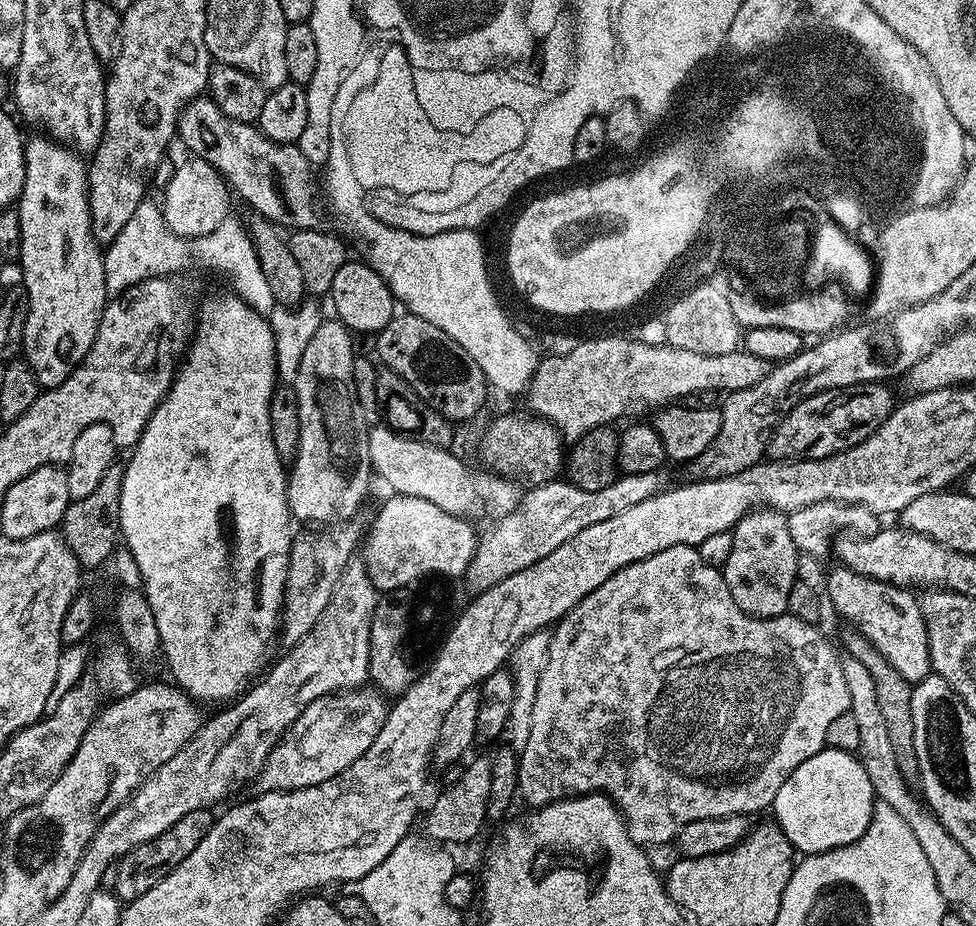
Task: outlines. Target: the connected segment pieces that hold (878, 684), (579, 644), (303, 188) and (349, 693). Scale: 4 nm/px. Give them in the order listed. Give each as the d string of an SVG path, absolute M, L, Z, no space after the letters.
M845 627L845 632L841 634L840 640L844 643L844 652L847 655L858 658L862 666L870 672L870 678L874 678L874 691L877 697L880 713L886 725L886 731L890 737L890 746L894 749L894 759L898 762L898 770L902 770L905 780L912 782L920 775L918 770L918 754L914 754L914 718L910 714L910 698L912 697L913 681L902 678L882 654L872 645L862 633L855 628Z
M691 544L670 546L670 550L662 550L650 558L639 560L622 570L618 570L613 576L606 578L606 582L602 582L602 586L598 586L598 590L586 594L586 598L582 598L582 602L578 602L578 606L574 606L564 617L557 620L551 629L550 658L548 659L546 670L542 670L542 678L538 682L538 695L534 697L534 710L532 711L532 721L530 722L530 738L526 738L524 747L519 749L518 752L520 762L519 799L522 798L526 803L532 804L528 806L531 806L533 809L538 809L546 804L553 804L555 800L563 800L573 796L587 796L589 792L605 792L612 797L612 801L616 803L620 812L627 815L624 823L629 828L629 836L635 844L641 846L673 843L677 834L682 830L682 826L686 826L686 822L694 822L698 818L743 816L745 814L753 814L752 812L760 812L763 808L764 811L771 809L778 790L782 790L782 782L786 782L786 778L790 778L790 774L794 774L794 770L798 770L798 766L802 766L802 762L806 762L806 758L814 758L814 754L818 754L826 747L826 726L830 726L830 722L834 722L834 718L838 718L838 714L848 711L850 706L850 690L846 690L846 678L844 677L844 666L841 657L839 655L836 657L836 652L832 649L831 642L819 632L820 630L815 624L807 624L787 614L774 616L770 620L763 620L757 616L746 614L734 602L734 598L724 581L723 571L710 566L706 562L702 562L702 554L699 547Z
M209 96L196 97L180 112L177 137L179 143L181 140L188 149L186 151L191 155L210 162L210 166L219 170L224 175L224 181L227 182L229 189L235 195L237 192L253 208L252 212L257 217L263 217L284 230L315 228L321 223L319 221L320 208L316 205L318 188L317 185L316 188L312 185L314 168L296 144L278 144L266 138L256 124L238 122L237 119L222 114L222 110L219 110L217 104Z
M361 686L333 692L331 696L310 702L287 732L283 733L282 738L271 745L266 763L259 769L260 777L259 772L255 777L255 791L293 792L306 786L318 786L342 774L342 770L362 758L362 754L370 750L374 738L378 738L378 730L382 730L390 707L389 701L383 698L375 687Z

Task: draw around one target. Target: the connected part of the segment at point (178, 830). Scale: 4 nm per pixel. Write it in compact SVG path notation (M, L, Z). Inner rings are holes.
M207 808L190 810L190 814L186 814L186 818L174 822L174 826L170 826L168 830L158 834L158 838L121 856L116 864L118 870L117 884L114 889L116 899L120 902L130 902L134 898L146 894L146 890L150 890L150 886L154 886L163 876L170 874L174 870L174 866L178 866L178 862L182 862L182 858L190 855L202 842L202 838L206 838L206 834L214 823L212 814Z

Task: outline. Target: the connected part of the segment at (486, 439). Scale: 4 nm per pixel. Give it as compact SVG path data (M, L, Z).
M535 414L527 415L500 416L485 430L480 440L483 467L524 486L549 484L552 480L561 479L566 468L564 437L548 420L542 420Z

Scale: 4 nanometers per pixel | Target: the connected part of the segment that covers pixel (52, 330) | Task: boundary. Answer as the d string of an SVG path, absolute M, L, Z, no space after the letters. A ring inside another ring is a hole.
M36 134L24 145L24 185L18 201L22 222L22 250L18 267L24 275L22 286L28 295L28 317L24 327L23 359L32 368L41 389L57 388L86 358L96 337L98 322L110 297L103 270L104 252L92 237L90 206L88 205L88 169L85 161L73 149Z

